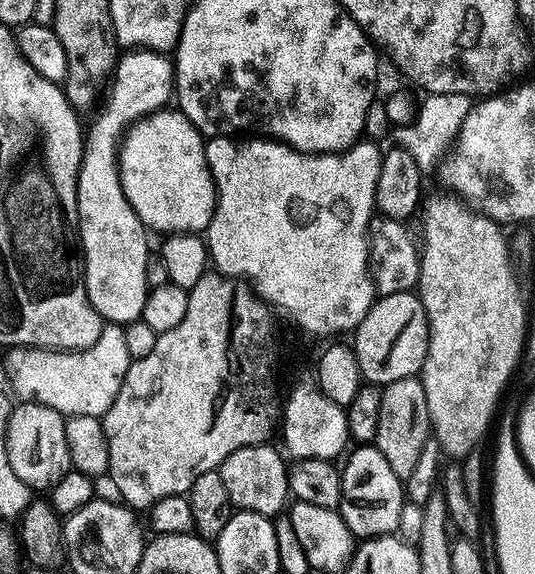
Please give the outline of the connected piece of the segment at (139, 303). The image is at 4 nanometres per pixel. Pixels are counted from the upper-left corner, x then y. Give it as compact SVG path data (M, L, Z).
M126 52L118 60L107 97L108 93L105 110L94 119L90 129L88 126L83 137L81 170L77 172L77 220L89 301L106 322L124 327L138 320L143 311L147 292L145 272L151 249L145 238L145 224L137 218L131 203L127 203L127 195L121 187L119 136L127 123L156 113L170 104L175 93L174 62L163 53Z

